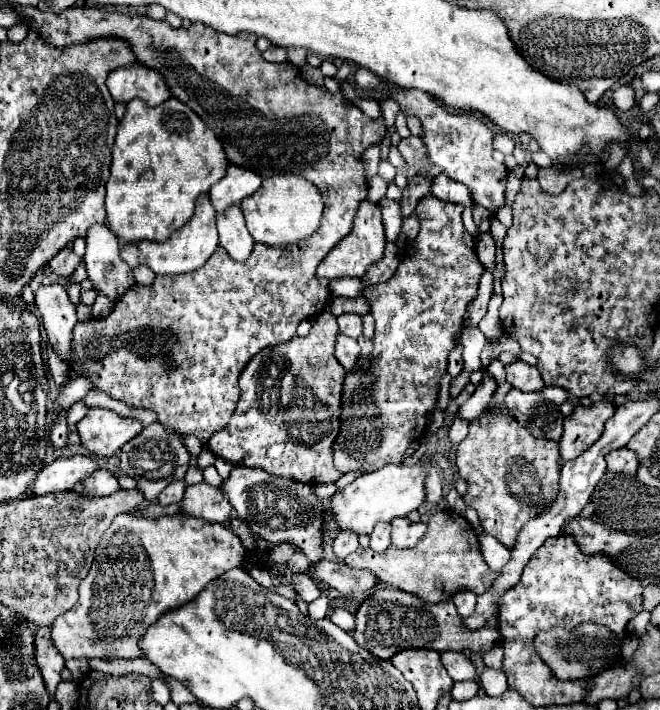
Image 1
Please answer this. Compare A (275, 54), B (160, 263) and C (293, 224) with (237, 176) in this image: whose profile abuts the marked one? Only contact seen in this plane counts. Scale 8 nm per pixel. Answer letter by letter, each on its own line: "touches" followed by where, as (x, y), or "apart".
A: apart
B: touches (211, 203)
C: touches (252, 192)

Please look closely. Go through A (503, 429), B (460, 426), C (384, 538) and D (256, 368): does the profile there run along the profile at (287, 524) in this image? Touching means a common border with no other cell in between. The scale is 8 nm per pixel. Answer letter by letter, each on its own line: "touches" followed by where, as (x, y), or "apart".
A: apart
B: apart
C: apart
D: touches (275, 474)

